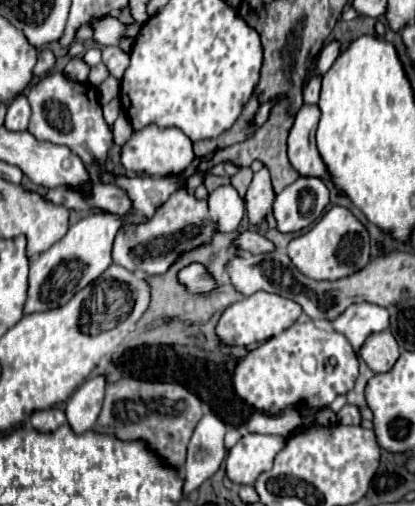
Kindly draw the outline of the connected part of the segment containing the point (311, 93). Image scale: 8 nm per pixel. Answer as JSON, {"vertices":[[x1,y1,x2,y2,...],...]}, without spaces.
{"vertices":[[312,77,304,87,304,105,316,105,320,95,320,77]]}

